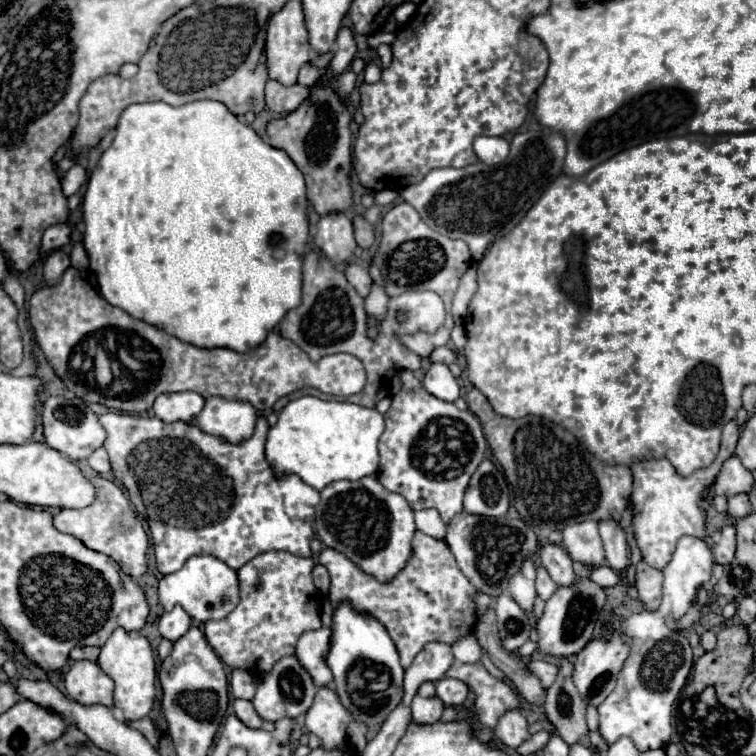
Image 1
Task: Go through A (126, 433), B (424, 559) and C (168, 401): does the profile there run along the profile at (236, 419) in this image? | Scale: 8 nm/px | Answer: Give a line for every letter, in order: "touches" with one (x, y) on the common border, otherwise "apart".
A: touches (224, 437)
B: apart
C: touches (200, 410)

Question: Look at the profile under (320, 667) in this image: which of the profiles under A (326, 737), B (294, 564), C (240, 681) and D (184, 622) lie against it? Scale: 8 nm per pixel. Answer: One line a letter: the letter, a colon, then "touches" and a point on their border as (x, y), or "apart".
A: touches (324, 685)
B: touches (302, 634)
C: apart
D: apart

